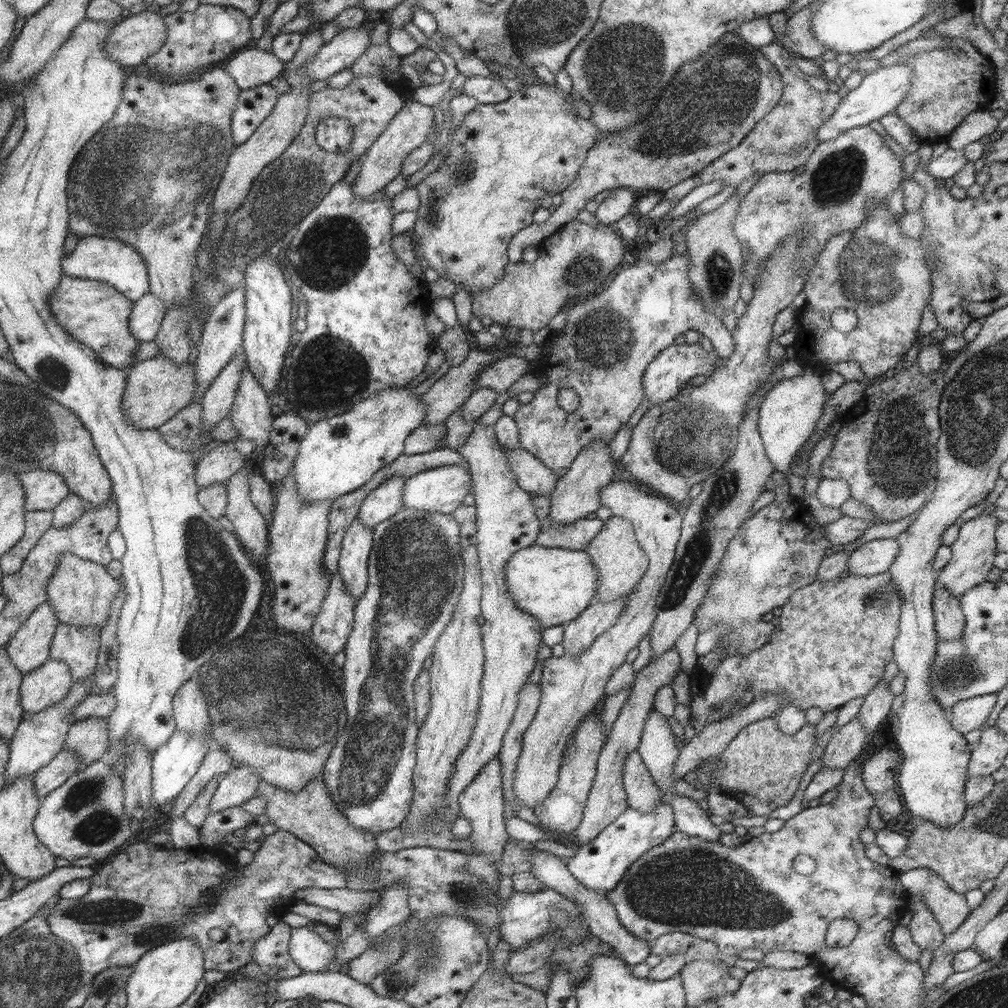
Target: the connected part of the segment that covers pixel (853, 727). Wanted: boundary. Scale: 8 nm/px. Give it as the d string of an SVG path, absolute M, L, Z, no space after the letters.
M855 715L832 735L820 756L821 769L844 770L856 760L864 744L863 724Z

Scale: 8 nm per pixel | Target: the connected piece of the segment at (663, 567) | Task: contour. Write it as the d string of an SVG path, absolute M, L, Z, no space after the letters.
M614 480L607 486L599 490L599 504L607 506L612 515L625 518L632 523L633 530L636 534L636 542L641 550L645 552L649 564L645 573L635 588L631 591L631 598L623 605L619 618L615 625L610 629L603 631L581 654L571 658L567 652L561 656L552 656L547 658L543 664L542 675L540 679L540 701L538 709L535 711L533 720L529 723L525 734L522 735L522 750L517 760L515 777L512 779L512 790L517 801L530 808L531 810L542 801L545 801L548 794L555 787L558 780L558 771L560 768L561 758L565 752L570 737L578 727L583 717L586 717L599 704L602 699L605 683L609 676L615 672L615 669L625 661L627 652L635 648L639 641L651 628L651 623L655 620L655 597L659 594L659 589L663 586L663 581L667 576L667 571L671 567L677 542L680 538L680 526L682 513L677 510L676 503L659 496L651 496L641 492L637 484L631 484L627 480Z

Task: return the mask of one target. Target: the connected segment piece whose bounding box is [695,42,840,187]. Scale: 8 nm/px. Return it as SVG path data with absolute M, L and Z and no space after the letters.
M771 42L760 46L758 51L768 64L781 76L783 92L778 103L747 133L747 136L731 150L719 155L713 162L699 171L699 180L695 187L719 180L721 186L736 187L749 176L761 176L765 172L791 172L796 166L804 165L818 145L815 129L825 123L839 104L840 98L836 91L816 91L806 81L806 74L796 68L789 50L780 44Z

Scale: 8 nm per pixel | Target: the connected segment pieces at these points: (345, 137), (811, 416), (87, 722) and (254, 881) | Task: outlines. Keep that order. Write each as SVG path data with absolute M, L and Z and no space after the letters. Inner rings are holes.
M329 116L317 122L313 136L320 150L336 155L349 149L353 130L345 118Z
M804 365L803 374L784 378L774 384L757 410L757 430L761 436L765 456L773 464L775 471L785 474L790 470L792 459L813 432L828 398L822 388L823 372L819 368Z
M85 718L71 723L60 751L76 758L76 768L81 770L106 755L107 720Z
M275 829L273 834L264 835L260 838L260 846L253 853L251 862L243 866L237 863L236 859L231 859L223 850L205 849L203 846L197 845L185 850L179 849L163 849L160 845L151 843L148 839L145 841L133 841L124 848L116 850L110 858L110 862L104 863L90 877L90 890L84 897L76 899L57 898L55 904L50 906L50 909L45 916L45 921L49 924L50 932L59 939L63 939L71 943L71 947L77 953L77 961L79 961L79 982L80 984L87 983L101 970L109 968L109 966L129 966L136 964L146 951L155 948L165 942L171 942L175 938L193 938L197 942L197 946L201 948L203 954L204 970L219 970L225 973L239 969L245 966L251 960L251 951L253 951L253 943L269 932L270 927L265 923L265 918L269 914L277 914L278 916L285 913L289 905L293 903L291 894L304 889L323 888L323 889L341 889L347 885L348 874L334 868L331 863L325 863L323 859L318 857L318 854L306 842L299 840L295 835L289 834L287 831ZM211 928L219 928L223 931L223 937L220 941L214 942L207 937L207 932Z

